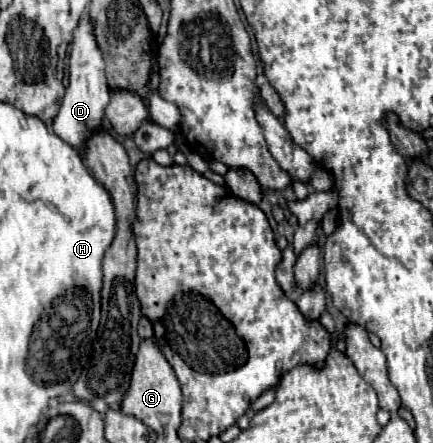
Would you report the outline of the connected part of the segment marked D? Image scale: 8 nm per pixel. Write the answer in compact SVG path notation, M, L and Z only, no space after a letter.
M81 19L73 31L71 55L69 55L69 85L65 87L65 95L59 101L59 113L53 119L53 133L57 133L63 141L73 145L75 149L83 149L87 135L99 125L103 125L103 111L109 103L109 85L105 79L105 59L103 51L97 45L97 37L93 31L93 21Z

